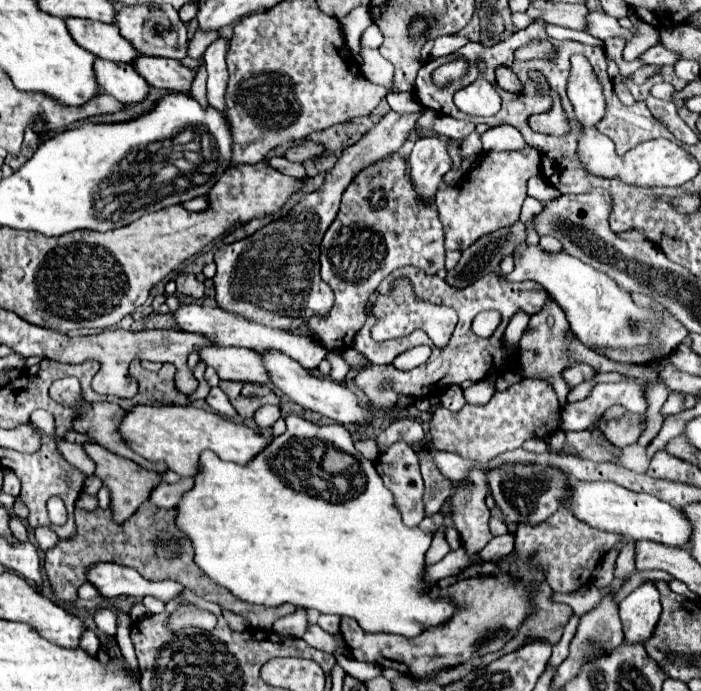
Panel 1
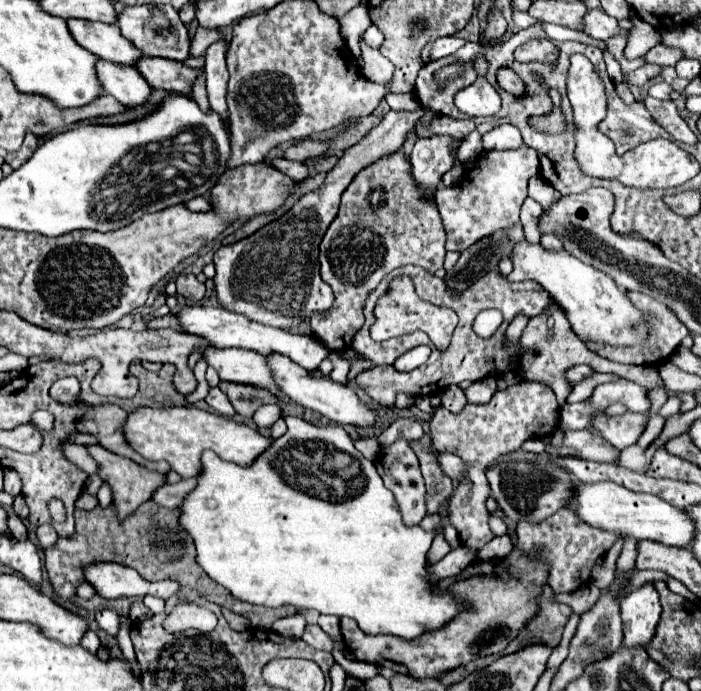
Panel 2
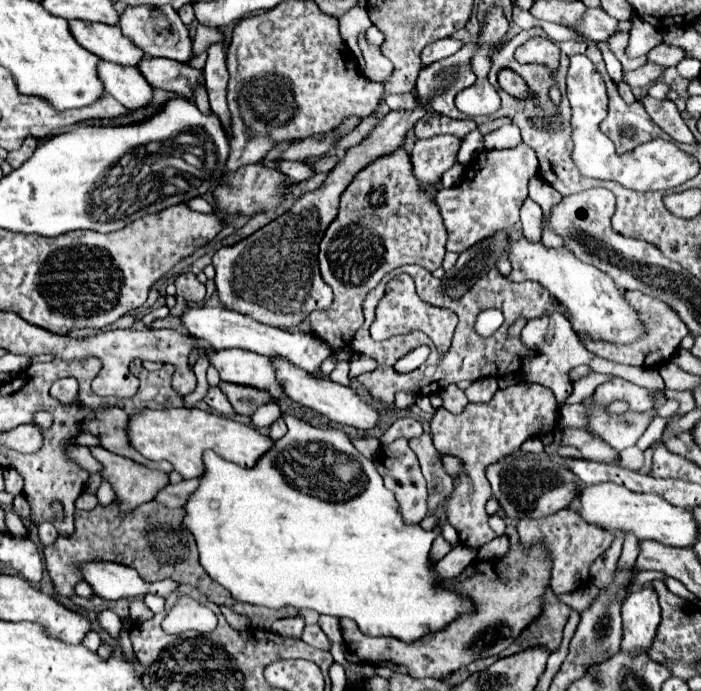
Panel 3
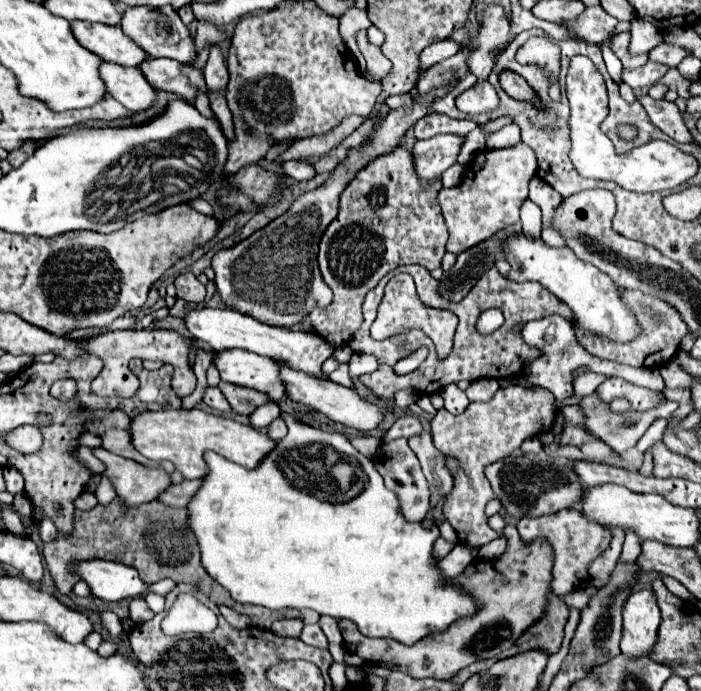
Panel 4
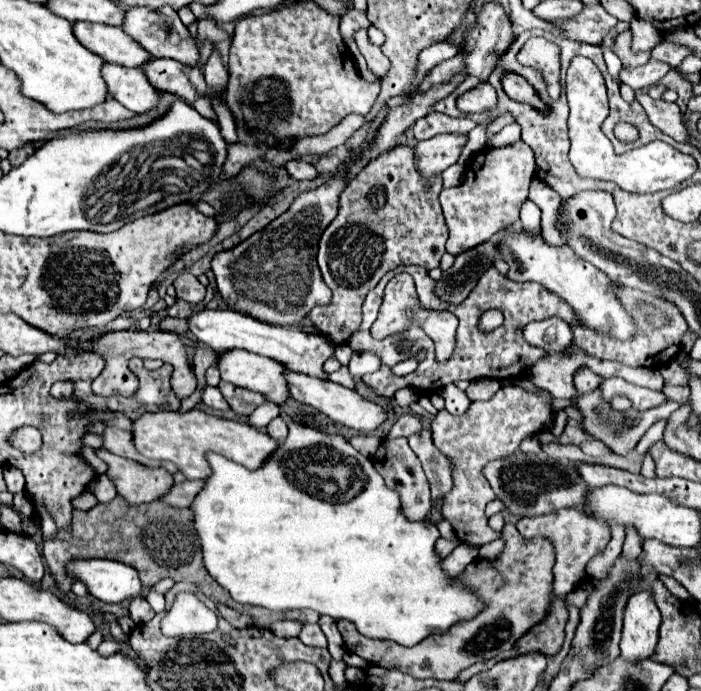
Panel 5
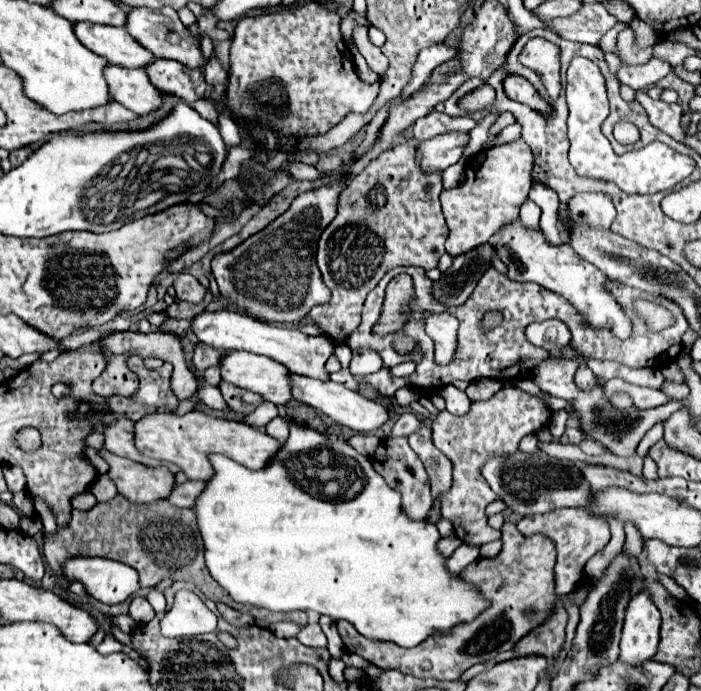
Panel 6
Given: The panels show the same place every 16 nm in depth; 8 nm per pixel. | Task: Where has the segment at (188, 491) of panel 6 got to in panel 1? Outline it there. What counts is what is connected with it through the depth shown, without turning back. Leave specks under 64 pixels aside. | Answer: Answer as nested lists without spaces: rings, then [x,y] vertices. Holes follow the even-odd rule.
[[[182,478],[178,484],[162,484],[156,488],[156,492],[152,492],[150,502],[162,506],[162,508],[176,508],[180,504],[180,498],[184,496],[184,492],[188,492],[194,486],[192,478]]]

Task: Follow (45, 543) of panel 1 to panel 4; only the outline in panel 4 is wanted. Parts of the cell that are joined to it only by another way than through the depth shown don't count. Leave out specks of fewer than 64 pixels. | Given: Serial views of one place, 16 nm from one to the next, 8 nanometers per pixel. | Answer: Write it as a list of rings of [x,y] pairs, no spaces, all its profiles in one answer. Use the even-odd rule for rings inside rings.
[[[44,516],[42,522],[40,522],[40,536],[42,536],[42,542],[50,542],[50,540],[54,540],[56,534],[58,534],[58,530],[56,530],[54,522],[52,522],[48,516]]]

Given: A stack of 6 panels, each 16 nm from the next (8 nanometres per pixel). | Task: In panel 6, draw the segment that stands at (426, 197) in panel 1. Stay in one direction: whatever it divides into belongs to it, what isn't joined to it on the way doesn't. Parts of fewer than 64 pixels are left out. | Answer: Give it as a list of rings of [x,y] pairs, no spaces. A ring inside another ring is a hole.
[[[448,132],[434,136],[426,142],[420,142],[418,154],[422,158],[422,168],[430,174],[434,170],[446,170],[448,166],[456,164],[468,146],[470,134],[468,132]]]

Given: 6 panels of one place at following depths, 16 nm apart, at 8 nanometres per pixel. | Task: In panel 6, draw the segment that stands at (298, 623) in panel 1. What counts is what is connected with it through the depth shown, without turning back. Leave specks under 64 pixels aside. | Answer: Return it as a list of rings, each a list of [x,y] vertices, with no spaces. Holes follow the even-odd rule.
[[[276,622],[276,624],[270,626],[270,630],[280,638],[292,638],[300,632],[300,626],[296,626],[292,622]]]

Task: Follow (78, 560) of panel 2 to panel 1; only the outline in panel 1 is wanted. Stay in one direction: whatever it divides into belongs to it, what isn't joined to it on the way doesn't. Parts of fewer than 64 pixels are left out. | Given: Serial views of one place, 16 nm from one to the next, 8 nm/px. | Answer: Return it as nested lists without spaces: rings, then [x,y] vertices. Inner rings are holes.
[[[144,502],[138,512],[134,512],[126,522],[118,524],[112,516],[112,510],[96,508],[92,512],[76,508],[76,534],[68,540],[58,540],[58,544],[45,552],[45,570],[54,590],[54,596],[64,602],[74,602],[76,590],[80,584],[86,582],[86,570],[88,566],[96,562],[118,562],[124,566],[130,566],[138,570],[146,580],[176,580],[188,588],[192,588],[198,596],[216,602],[220,608],[226,608],[234,614],[244,616],[252,628],[264,628],[270,630],[272,624],[286,614],[286,606],[282,608],[264,608],[254,606],[242,600],[236,600],[226,588],[212,582],[200,568],[194,564],[194,548],[188,536],[178,530],[176,526],[176,514],[174,510],[158,508],[152,502]]]

